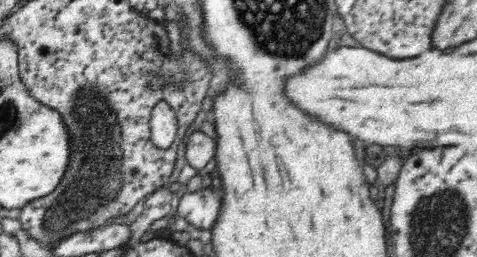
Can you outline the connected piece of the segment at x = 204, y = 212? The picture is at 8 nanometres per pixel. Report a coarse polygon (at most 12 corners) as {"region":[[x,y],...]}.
{"region":[[187,192],[176,217],[210,229],[218,215],[221,193]]}

